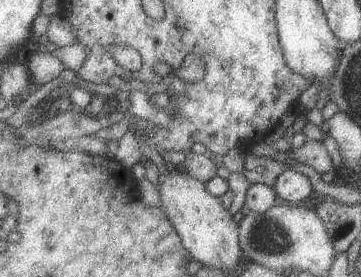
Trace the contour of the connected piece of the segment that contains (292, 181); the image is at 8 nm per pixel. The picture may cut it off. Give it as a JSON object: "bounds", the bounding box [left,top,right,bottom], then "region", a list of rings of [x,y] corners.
{"bounds":[273,167,314,204],"region":[[[293,167],[285,169],[285,171],[279,175],[279,179],[273,187],[279,200],[291,204],[305,202],[305,199],[309,199],[309,196],[314,191],[309,178],[305,176],[305,174],[303,175],[295,171]]]}

